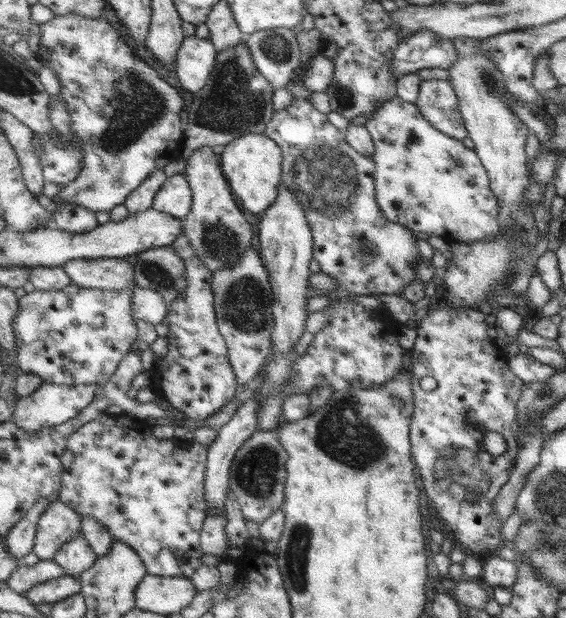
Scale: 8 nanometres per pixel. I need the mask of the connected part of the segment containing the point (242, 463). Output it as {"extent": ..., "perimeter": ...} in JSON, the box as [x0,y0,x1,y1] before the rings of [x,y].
{"extent":[230,431,289,524],"perimeter":[[[275,431],[255,432],[238,450],[231,467],[230,488],[241,504],[244,519],[260,524],[284,506],[288,460],[289,453]]]}

